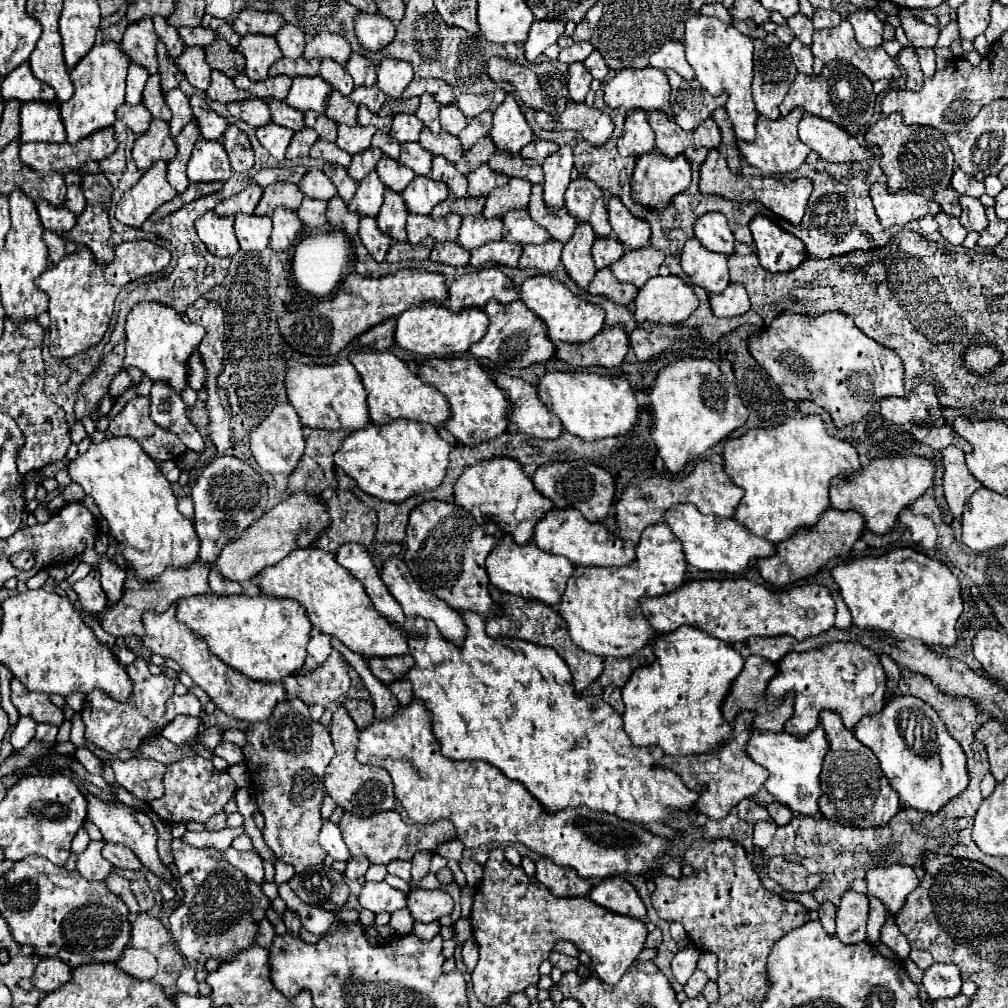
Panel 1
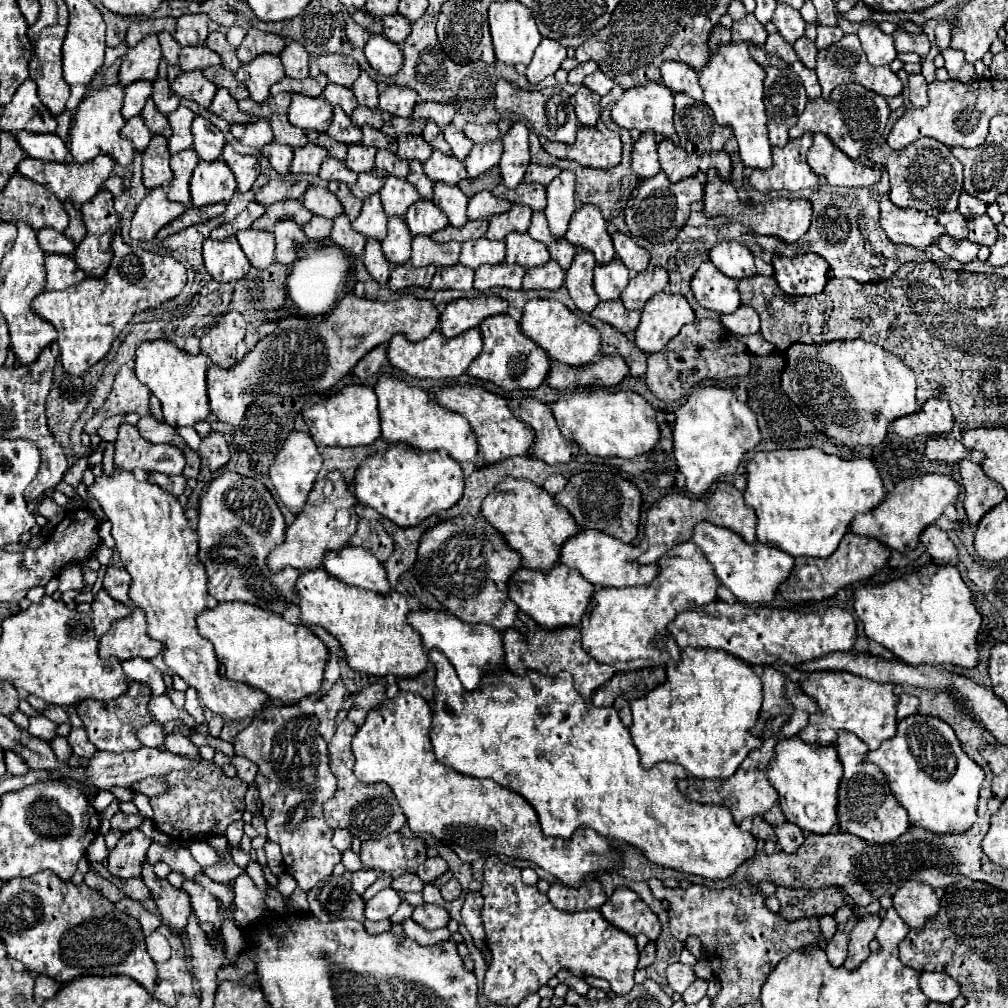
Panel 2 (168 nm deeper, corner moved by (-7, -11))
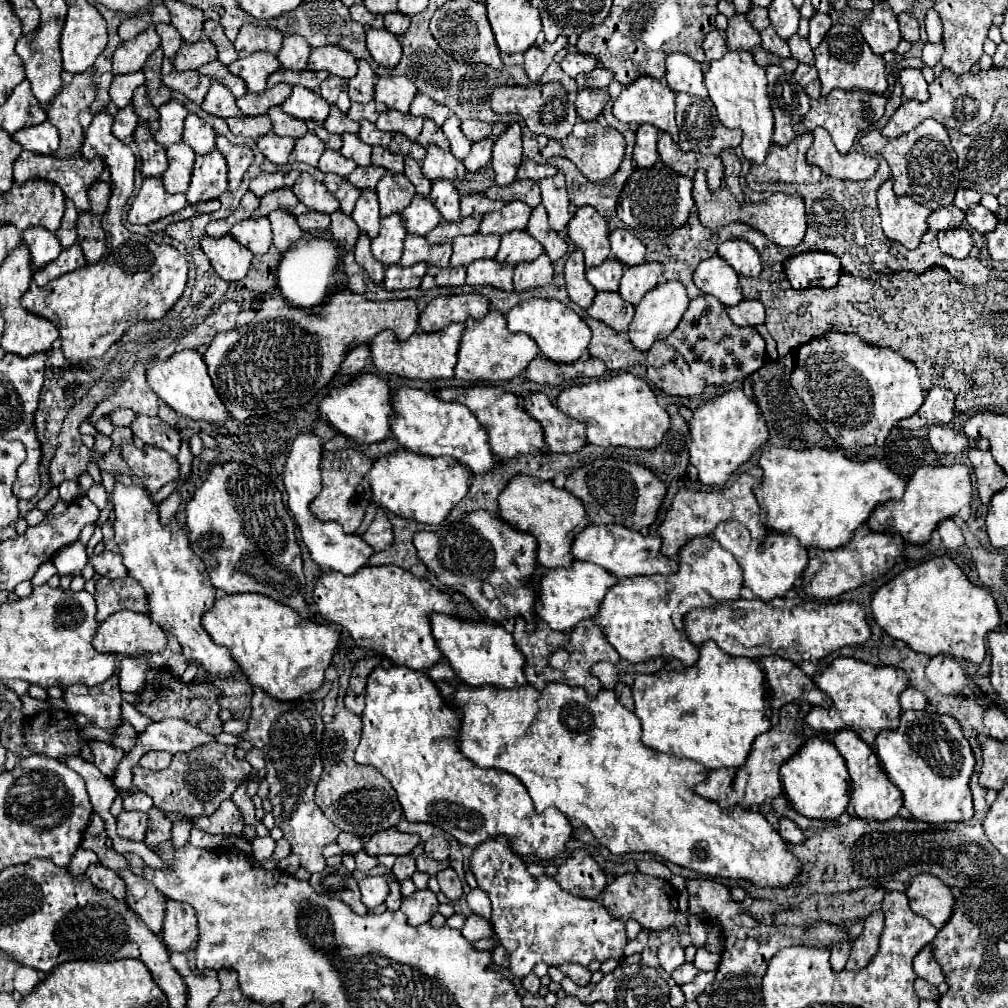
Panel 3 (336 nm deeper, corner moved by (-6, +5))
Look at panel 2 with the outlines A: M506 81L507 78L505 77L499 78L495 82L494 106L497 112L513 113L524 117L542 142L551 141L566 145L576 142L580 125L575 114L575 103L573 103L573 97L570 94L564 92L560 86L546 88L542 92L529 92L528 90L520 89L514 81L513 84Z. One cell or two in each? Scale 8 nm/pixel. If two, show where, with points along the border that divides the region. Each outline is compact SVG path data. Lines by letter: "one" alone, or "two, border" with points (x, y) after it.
A: one

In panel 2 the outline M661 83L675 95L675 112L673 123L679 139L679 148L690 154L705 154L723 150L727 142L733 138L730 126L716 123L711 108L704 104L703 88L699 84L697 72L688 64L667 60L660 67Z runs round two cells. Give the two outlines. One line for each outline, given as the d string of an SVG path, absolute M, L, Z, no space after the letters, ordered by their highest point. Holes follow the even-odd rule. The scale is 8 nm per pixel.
M667 60L660 67L661 83L672 93L687 94L690 99L702 100L703 88L699 84L697 72L688 64Z
M675 93L673 123L679 139L679 148L690 154L705 154L723 150L733 138L730 126L716 123L711 108L702 100L693 100L687 94Z

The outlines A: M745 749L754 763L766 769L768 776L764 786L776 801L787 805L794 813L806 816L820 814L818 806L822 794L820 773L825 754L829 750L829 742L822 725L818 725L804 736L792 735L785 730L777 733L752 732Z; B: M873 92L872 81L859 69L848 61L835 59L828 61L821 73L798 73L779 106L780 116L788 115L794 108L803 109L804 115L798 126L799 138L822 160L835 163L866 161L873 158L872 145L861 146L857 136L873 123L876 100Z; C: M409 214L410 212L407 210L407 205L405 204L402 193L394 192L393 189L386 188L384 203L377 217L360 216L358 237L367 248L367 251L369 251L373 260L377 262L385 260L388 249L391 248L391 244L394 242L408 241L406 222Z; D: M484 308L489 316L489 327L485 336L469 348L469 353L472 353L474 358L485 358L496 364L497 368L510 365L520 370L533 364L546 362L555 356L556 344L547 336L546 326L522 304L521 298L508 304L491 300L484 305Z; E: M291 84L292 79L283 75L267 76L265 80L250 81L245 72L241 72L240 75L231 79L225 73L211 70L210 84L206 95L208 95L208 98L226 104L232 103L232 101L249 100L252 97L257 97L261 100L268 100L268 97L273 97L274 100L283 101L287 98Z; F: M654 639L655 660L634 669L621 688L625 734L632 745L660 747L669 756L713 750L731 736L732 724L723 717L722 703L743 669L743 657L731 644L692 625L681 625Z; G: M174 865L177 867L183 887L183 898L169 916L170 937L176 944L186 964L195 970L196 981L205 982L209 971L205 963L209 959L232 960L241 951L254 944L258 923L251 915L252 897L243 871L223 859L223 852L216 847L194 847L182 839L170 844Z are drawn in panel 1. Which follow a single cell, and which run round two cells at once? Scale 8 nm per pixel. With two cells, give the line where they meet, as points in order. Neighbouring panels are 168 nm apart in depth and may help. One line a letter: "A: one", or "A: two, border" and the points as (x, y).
A: one
B: two, border (804, 112), (821, 116), (856, 136)
C: two, border (376, 217), (377, 226), (394, 241)
D: one
E: two, border (233, 79), (232, 81), (235, 85), (245, 89), (252, 96)
F: one
G: one

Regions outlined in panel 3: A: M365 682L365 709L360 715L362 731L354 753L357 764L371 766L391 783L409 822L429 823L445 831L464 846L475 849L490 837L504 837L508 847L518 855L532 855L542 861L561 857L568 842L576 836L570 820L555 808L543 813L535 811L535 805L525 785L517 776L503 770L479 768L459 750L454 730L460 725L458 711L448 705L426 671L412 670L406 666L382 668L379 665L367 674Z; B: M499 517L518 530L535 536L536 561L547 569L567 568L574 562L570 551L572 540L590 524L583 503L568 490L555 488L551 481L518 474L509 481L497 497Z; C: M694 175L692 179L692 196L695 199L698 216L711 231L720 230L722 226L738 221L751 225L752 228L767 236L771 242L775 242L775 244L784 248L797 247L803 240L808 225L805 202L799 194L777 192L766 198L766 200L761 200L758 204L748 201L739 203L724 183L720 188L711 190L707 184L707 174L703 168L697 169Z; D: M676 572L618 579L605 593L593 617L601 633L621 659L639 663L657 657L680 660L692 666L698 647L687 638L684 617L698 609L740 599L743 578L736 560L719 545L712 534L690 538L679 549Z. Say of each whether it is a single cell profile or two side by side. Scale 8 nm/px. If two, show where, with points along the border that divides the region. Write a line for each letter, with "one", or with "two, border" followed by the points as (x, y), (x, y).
A: one
B: one
C: one
D: one

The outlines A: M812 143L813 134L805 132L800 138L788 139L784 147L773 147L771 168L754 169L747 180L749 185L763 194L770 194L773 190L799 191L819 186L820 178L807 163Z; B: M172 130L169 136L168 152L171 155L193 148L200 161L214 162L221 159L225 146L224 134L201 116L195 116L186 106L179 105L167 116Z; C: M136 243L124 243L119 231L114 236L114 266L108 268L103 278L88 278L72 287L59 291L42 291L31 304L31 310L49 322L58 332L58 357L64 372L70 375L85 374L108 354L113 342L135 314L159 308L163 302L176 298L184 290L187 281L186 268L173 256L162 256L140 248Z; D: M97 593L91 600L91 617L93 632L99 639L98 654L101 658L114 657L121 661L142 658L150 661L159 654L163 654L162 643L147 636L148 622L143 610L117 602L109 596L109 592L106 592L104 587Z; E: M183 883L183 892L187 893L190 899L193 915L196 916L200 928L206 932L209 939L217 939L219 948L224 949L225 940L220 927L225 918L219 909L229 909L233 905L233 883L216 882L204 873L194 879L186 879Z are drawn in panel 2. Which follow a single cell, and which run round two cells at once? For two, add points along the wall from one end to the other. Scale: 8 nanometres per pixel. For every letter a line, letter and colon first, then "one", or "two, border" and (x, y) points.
A: one
B: two, border (195, 116), (191, 121), (190, 127), (192, 134), (191, 146)
C: one
D: two, border (132, 606), (129, 614), (118, 619), (99, 639)
E: one

